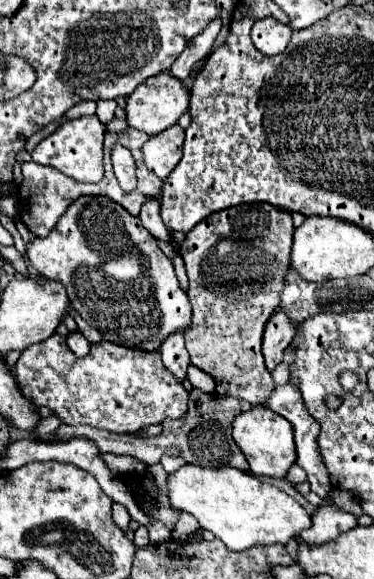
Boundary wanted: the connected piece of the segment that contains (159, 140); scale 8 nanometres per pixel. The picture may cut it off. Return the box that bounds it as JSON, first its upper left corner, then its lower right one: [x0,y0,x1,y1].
[142,124,182,178]

